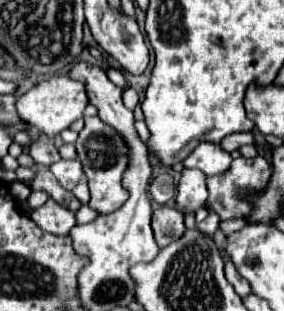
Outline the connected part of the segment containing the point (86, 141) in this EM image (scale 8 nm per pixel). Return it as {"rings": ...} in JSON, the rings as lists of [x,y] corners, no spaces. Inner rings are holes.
{"rings":[[[99,115],[85,117],[85,127],[79,133],[75,147],[77,147],[77,157],[83,163],[83,171],[89,179],[89,191],[91,191],[89,207],[99,211],[101,215],[119,209],[125,203],[125,197],[129,197],[129,191],[123,187],[125,165],[129,165],[129,149],[125,149],[121,133],[117,133],[117,129],[113,129],[111,125],[105,125]]]}

